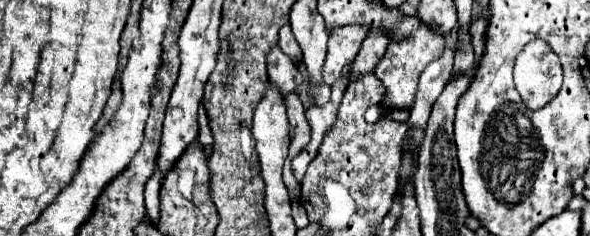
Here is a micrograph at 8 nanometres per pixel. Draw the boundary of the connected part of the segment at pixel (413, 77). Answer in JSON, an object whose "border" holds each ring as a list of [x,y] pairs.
{"border":[[[420,25],[420,29],[414,31],[406,41],[398,41],[398,43],[388,45],[386,55],[382,57],[382,61],[374,69],[376,77],[382,81],[382,85],[386,89],[386,97],[380,103],[382,119],[386,119],[396,109],[410,109],[410,105],[414,105],[414,93],[416,93],[416,83],[418,83],[420,73],[424,71],[424,67],[428,63],[442,57],[442,53],[444,53],[444,37],[430,33],[426,29],[426,25]]]}

